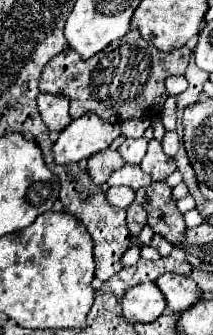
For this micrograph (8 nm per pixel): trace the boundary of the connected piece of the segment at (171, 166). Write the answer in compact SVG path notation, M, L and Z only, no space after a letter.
M151 140L149 142L149 148L147 148L147 154L141 162L141 168L143 172L147 172L155 182L159 180L165 180L169 174L173 174L177 170L177 164L173 158L169 158L163 148L161 148L161 142L159 140Z

